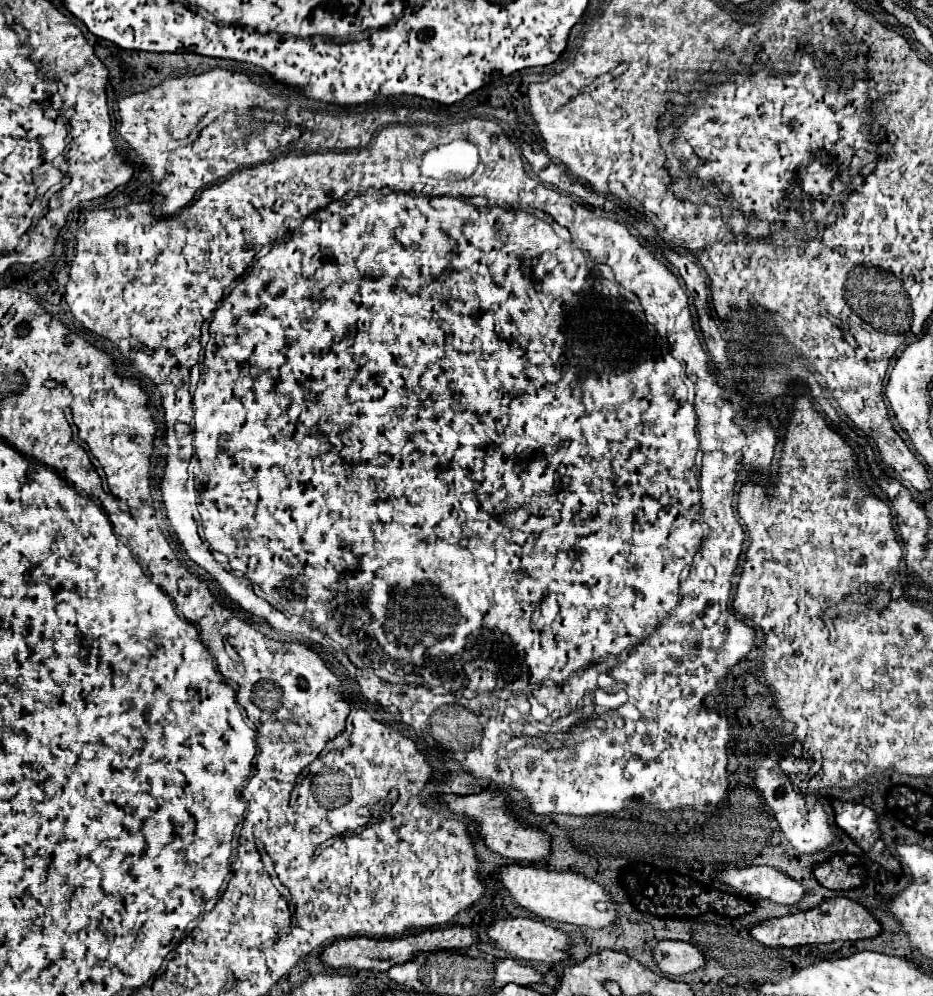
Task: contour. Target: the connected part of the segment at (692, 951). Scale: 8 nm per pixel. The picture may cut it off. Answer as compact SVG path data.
M670 940L658 942L658 946L654 948L654 960L660 966L660 970L670 976L682 976L700 970L706 964L704 954L696 946L688 942L670 942Z

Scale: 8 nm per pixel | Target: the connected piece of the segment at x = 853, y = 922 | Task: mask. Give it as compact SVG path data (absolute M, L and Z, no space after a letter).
M830 898L828 902L822 902L822 906L810 910L810 912L798 912L794 916L784 916L776 920L768 920L764 924L758 924L750 930L750 936L754 936L764 946L806 946L806 944L830 944L830 942L856 942L864 938L874 938L882 932L880 922L858 902L848 898Z

